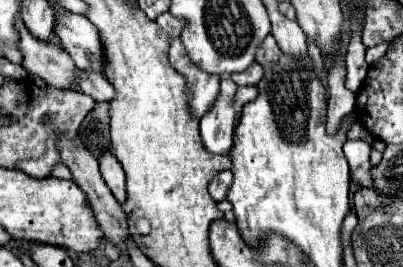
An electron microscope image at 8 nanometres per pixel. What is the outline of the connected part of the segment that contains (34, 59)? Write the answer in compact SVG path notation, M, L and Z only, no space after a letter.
M18 20L16 28L20 32L20 52L24 56L24 68L32 76L40 76L48 86L62 90L76 90L76 66L68 52L64 52L54 42L38 42L26 30L24 22Z

